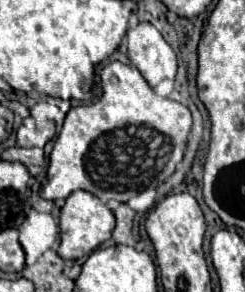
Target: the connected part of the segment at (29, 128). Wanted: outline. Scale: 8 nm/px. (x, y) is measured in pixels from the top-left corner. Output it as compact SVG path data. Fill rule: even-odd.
M29 116L23 120L21 128L17 130L17 146L43 148L53 136L55 136L55 124L53 122L47 122L45 126L37 126L37 122Z

